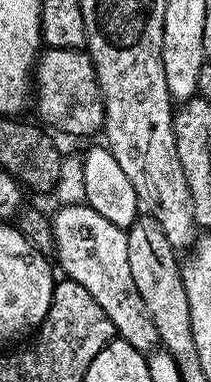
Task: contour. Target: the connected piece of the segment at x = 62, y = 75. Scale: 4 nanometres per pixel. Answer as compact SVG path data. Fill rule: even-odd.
M45 47L41 51L34 69L34 108L35 104L39 119L49 129L57 128L68 136L92 136L103 129L102 90L98 86L94 62L84 48Z

